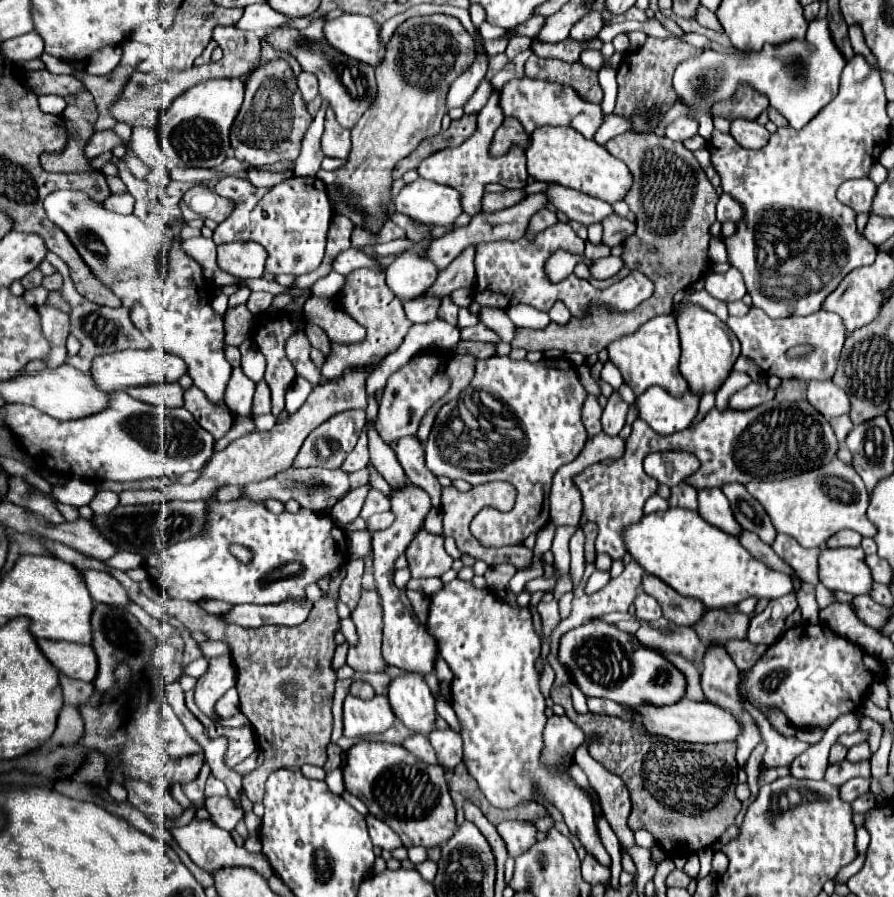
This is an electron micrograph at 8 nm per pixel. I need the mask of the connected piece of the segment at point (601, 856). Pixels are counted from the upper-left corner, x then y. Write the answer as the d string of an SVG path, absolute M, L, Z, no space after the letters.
M455 579L447 583L443 591L431 595L431 607L425 627L437 639L439 653L453 673L451 699L453 699L453 711L461 725L461 737L465 743L463 763L469 775L477 781L487 801L499 809L513 809L523 803L533 803L535 793L539 791L547 803L555 805L563 813L569 831L581 839L587 853L591 853L601 865L611 867L611 857L597 839L591 799L569 775L571 763L563 761L561 765L551 767L541 761L545 697L539 691L539 671L537 671L541 637L535 631L531 611L509 607L491 589L485 587L479 589L471 581Z

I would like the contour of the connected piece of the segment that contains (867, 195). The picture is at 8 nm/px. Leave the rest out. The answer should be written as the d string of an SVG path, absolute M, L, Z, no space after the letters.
M861 177L861 179L849 179L849 181L841 183L841 187L837 191L837 199L843 205L851 207L853 211L863 213L863 211L871 209L873 193L875 193L875 183L867 177Z

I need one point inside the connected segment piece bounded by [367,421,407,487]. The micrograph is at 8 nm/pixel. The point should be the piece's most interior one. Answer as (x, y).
(384, 459)

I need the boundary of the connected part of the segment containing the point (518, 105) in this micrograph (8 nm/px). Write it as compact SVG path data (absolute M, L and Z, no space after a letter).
M529 77L505 83L505 87L499 91L499 105L505 117L517 117L527 133L533 133L535 129L545 125L553 125L553 127L571 127L583 133L587 139L593 139L593 133L603 121L601 107L581 99L571 87L563 87L559 83L541 81L541 79L529 79Z

